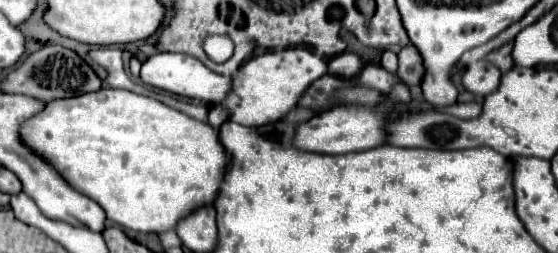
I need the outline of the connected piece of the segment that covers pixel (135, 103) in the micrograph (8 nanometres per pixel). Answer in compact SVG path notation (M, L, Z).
M100 88L98 92L46 102L44 112L26 120L20 132L20 140L34 152L40 152L72 188L96 200L104 208L108 220L138 232L174 230L182 216L194 208L212 204L228 164L228 156L218 142L218 132L212 126L130 90Z

